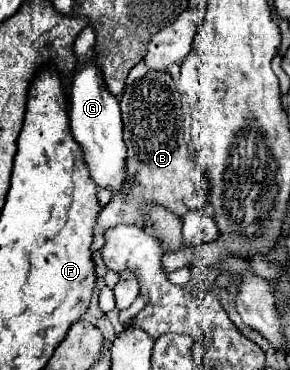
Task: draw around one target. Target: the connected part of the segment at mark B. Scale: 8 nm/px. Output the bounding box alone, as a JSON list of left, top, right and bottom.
[91,73,207,279]

